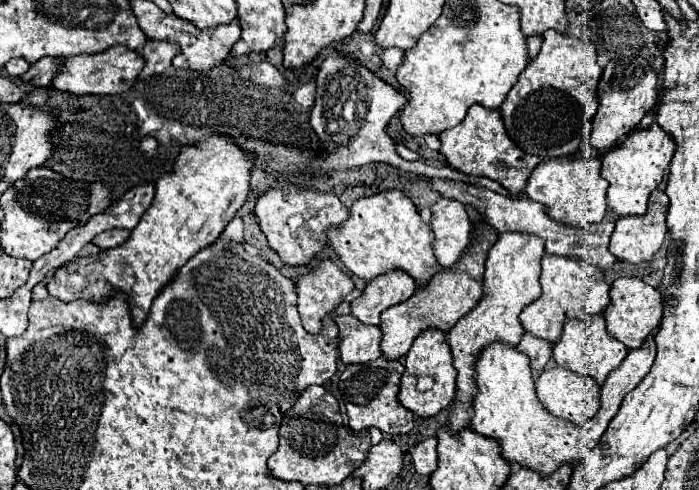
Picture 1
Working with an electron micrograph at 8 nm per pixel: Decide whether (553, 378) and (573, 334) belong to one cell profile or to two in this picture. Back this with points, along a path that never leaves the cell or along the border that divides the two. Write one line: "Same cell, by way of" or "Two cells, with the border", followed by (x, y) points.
Two cells, with the border (557, 365), (565, 368), (565, 370), (571, 370), (571, 372), (577, 372), (581, 376), (589, 377), (595, 384), (599, 384), (603, 388)

